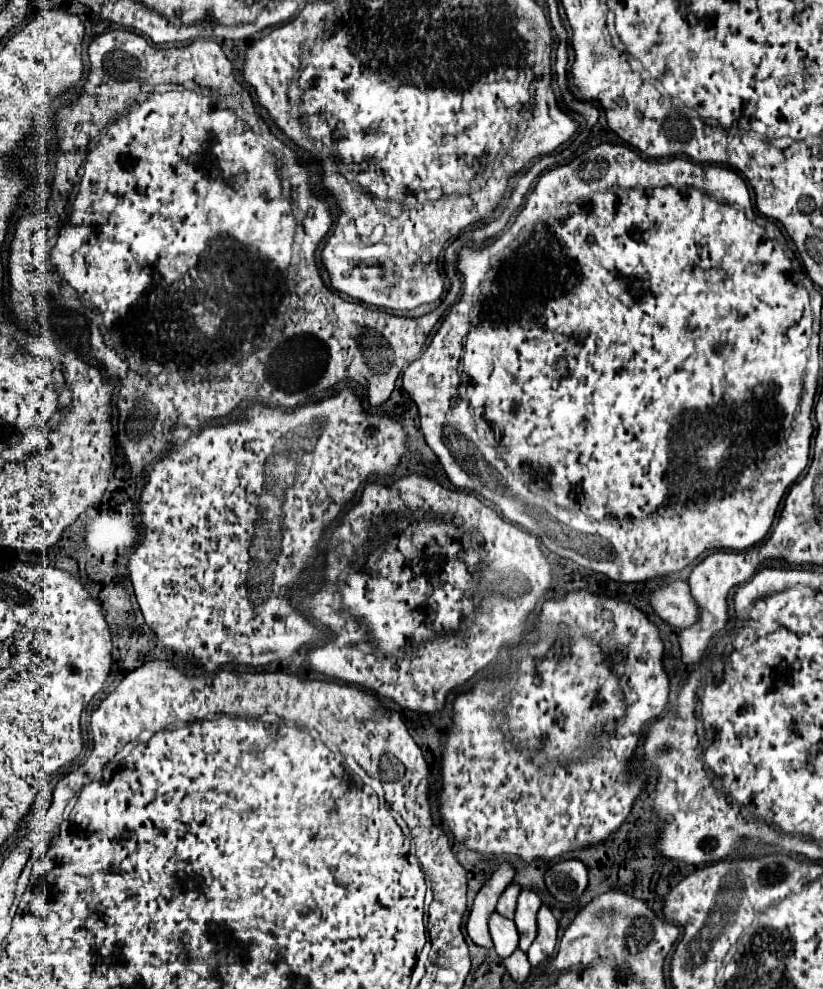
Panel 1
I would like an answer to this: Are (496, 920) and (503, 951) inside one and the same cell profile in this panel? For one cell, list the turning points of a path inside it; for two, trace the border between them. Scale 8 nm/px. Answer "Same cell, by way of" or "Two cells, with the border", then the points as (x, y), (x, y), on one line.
Same cell, by way of (506, 934)

